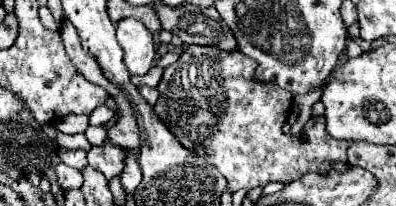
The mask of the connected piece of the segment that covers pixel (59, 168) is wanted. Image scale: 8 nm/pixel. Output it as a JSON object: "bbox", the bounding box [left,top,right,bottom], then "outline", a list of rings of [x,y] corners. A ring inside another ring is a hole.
{"bbox":[55,164,83,190],"outline":[[[57,164],[55,166],[55,172],[57,172],[57,182],[63,190],[69,190],[69,188],[81,188],[83,184],[83,176],[77,168],[71,168],[67,164]]]}

